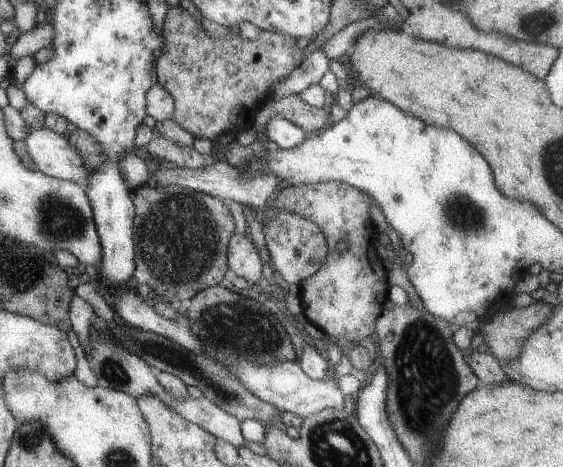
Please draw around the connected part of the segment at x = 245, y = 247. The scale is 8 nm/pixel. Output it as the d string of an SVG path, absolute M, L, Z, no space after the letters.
M234 234L231 237L227 249L227 259L231 276L238 276L250 283L258 284L263 276L263 263L259 251L248 235Z

